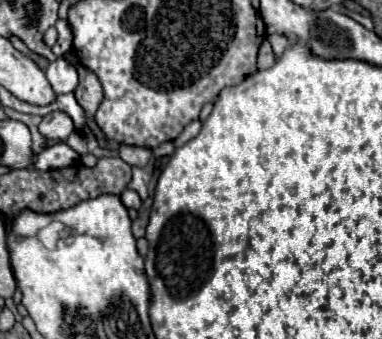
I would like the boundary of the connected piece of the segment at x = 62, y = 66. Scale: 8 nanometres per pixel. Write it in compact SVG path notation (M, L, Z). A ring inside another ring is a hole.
M57 57L49 67L47 67L47 81L51 83L55 93L71 93L75 91L77 83L79 83L79 75L77 69L67 63L63 57Z

